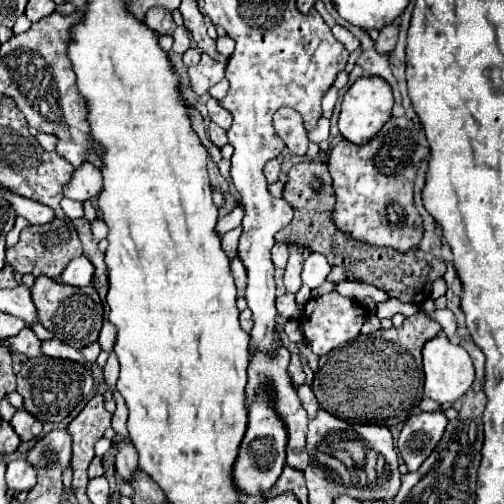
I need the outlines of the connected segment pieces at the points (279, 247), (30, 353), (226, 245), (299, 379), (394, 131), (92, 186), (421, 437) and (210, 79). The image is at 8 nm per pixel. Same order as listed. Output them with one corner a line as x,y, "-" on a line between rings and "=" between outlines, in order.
275,244
275,246
273,246
273,264
275,264
277,268
285,268
287,258
289,258
287,246
285,246
285,244
=
23,328
19,332
19,336
13,336
11,340
7,340
11,344
11,350
21,352
27,358
39,358
41,352
41,340
33,334
31,328
=
242,226
225,233
221,237
221,246
230,261
237,257
239,238
242,234
=
297,354
291,356
291,362
289,362
289,376
291,376
295,388
299,388
301,384
307,382
307,380
305,380
305,372
303,372
303,364
301,364
301,360
299,360
=
391,116
381,132
365,146
341,140
329,154
329,174
337,194
333,222
339,230
371,246
389,246
399,252
417,248
423,226
413,206
413,178
421,160
429,156
423,128
413,120
=
83,164
83,168
77,168
75,176
71,178
71,184
67,184
65,196
71,200
91,200
93,196
99,196
103,190
103,176
101,172
91,164
=
419,412
405,422
397,448
411,472
415,472
431,454
435,444
441,440
445,426
447,418
443,412
=
201,54
199,64
191,66
189,70
189,80
191,80
191,90
195,94
205,94
213,84
223,80
225,76
225,66
219,64
217,60
209,58
207,54

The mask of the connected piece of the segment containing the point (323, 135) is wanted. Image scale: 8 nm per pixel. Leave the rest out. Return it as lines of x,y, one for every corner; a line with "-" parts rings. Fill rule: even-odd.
319,118
319,122
317,122
317,126
309,132
309,140
311,142
323,142
323,140
327,140
329,138
329,120
327,118

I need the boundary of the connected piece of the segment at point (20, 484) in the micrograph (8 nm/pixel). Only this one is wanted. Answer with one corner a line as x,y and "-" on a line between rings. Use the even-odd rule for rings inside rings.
13,460
7,468
7,486
23,492
35,486
35,468
27,460

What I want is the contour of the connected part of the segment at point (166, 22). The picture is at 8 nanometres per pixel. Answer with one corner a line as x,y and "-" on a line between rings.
163,8
147,10
143,22
147,28
151,28
157,34
173,34
173,30
175,30
175,22
171,18
171,12
167,12

